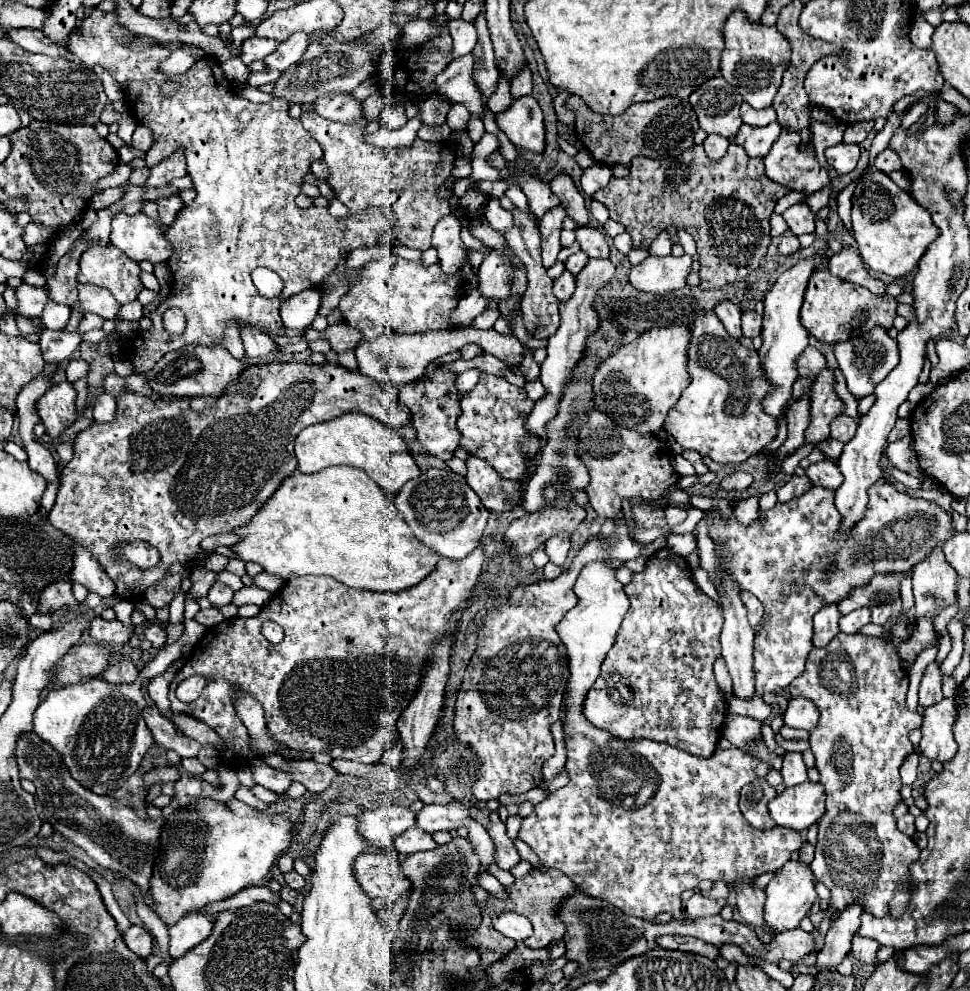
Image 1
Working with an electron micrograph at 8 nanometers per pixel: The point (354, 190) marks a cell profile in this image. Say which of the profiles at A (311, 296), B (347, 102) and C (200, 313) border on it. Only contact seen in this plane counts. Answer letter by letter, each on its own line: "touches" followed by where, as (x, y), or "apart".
A: apart
B: touches (334, 121)
C: touches (381, 209)

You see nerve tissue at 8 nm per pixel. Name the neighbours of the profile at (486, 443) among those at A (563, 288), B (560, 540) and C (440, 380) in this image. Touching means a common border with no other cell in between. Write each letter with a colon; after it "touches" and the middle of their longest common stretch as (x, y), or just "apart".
A: apart
B: apart
C: touches (456, 421)

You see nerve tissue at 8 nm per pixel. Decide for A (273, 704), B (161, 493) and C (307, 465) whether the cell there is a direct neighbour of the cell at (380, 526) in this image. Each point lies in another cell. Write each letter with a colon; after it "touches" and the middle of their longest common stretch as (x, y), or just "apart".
A: touches (365, 589)
B: touches (266, 501)
C: touches (353, 467)

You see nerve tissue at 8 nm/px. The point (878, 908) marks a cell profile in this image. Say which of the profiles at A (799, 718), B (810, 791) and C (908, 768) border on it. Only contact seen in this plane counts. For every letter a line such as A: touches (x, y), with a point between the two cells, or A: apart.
A: touches (814, 704)
B: touches (824, 801)
C: touches (899, 768)

